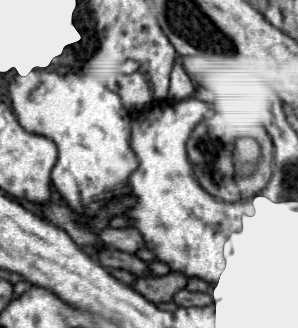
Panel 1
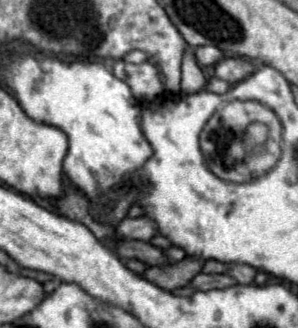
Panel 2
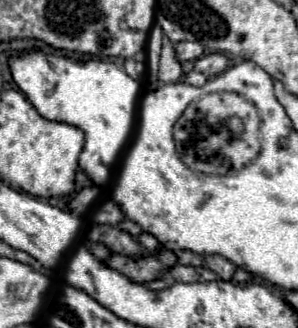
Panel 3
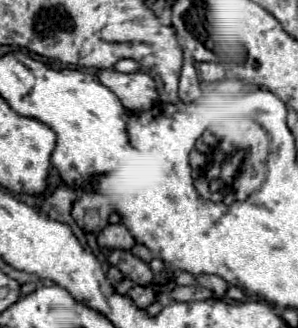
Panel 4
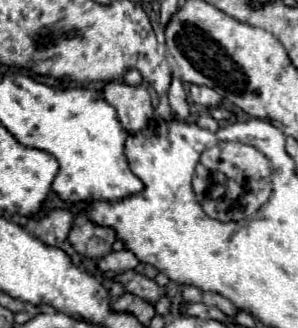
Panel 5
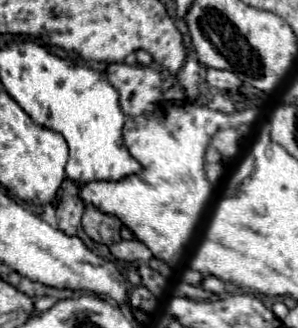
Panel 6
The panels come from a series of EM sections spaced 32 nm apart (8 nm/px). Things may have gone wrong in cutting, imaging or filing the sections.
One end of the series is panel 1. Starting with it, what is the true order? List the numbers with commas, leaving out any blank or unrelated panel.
1, 2, 3, 4, 5, 6

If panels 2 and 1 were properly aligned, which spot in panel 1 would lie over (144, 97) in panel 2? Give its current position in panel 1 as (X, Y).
(133, 107)

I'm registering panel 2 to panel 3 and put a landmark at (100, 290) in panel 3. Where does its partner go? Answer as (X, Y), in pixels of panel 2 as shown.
(134, 301)

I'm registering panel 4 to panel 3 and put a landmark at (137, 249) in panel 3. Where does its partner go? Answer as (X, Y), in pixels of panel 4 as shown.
(145, 273)

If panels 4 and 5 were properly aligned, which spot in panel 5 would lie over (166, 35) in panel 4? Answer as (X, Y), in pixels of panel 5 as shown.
(160, 52)

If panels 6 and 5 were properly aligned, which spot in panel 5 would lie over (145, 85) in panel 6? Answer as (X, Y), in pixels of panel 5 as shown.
(138, 101)

